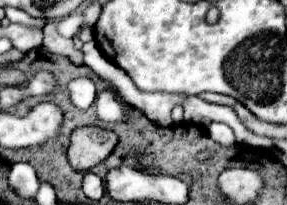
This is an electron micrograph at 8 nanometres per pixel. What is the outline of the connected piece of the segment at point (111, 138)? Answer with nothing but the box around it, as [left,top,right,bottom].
[67,126,115,171]

